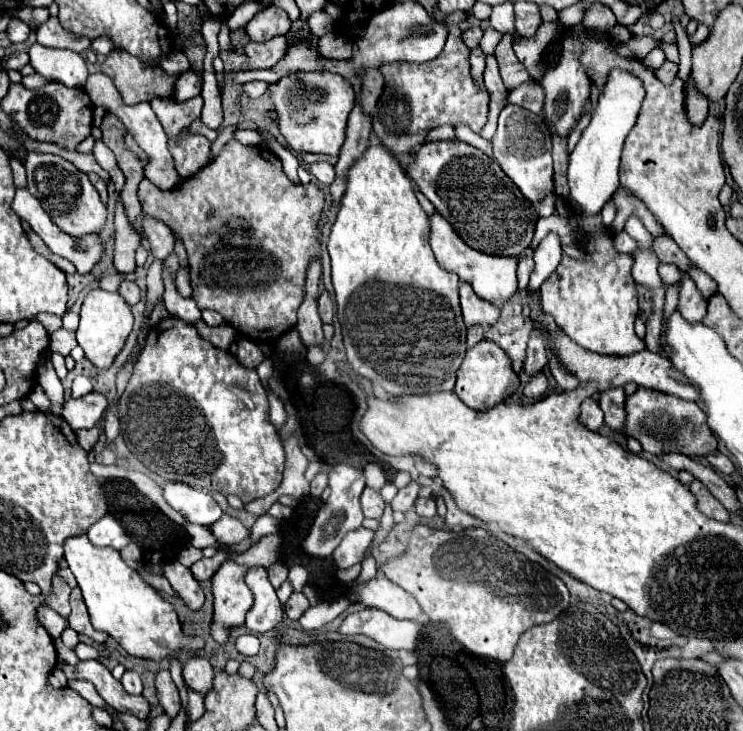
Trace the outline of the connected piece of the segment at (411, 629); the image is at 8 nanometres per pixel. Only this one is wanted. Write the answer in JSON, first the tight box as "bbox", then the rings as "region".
{"bbox":[338,609,420,651],"region":[[[362,609],[350,613],[338,627],[342,635],[366,635],[384,649],[412,651],[420,633],[420,623],[400,621],[380,609]]]}

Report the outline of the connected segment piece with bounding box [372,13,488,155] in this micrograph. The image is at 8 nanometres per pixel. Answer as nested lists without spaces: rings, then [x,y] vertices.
[[[452,13],[446,25],[450,27],[444,51],[426,63],[390,63],[382,67],[386,79],[384,93],[378,101],[376,113],[372,115],[374,131],[380,143],[390,147],[394,155],[416,153],[424,145],[430,129],[438,125],[468,125],[474,133],[480,133],[488,115],[488,91],[478,91],[472,83],[468,53],[470,49],[462,41],[458,23],[466,19],[466,13]]]

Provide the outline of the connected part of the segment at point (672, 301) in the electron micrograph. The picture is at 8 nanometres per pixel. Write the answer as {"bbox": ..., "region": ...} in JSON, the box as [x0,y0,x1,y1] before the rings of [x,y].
{"bbox":[664,283,680,319],"region":[[[674,283],[674,285],[670,285],[668,289],[666,289],[666,303],[664,303],[664,319],[676,309],[676,305],[678,305],[678,287],[680,287],[680,283]]]}

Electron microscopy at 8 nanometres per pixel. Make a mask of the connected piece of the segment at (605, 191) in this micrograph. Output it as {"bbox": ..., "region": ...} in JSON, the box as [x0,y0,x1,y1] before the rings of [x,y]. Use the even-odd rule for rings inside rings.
{"bbox":[568,69,644,217],"region":[[[614,69],[610,73],[604,93],[598,97],[598,107],[592,115],[590,125],[582,131],[582,137],[576,149],[570,155],[568,163],[568,187],[570,187],[570,201],[578,215],[592,217],[602,211],[606,201],[612,193],[620,187],[618,183],[618,167],[620,167],[620,153],[626,135],[636,123],[636,115],[644,97],[642,83],[638,77],[630,73],[622,73],[622,69]]]}

